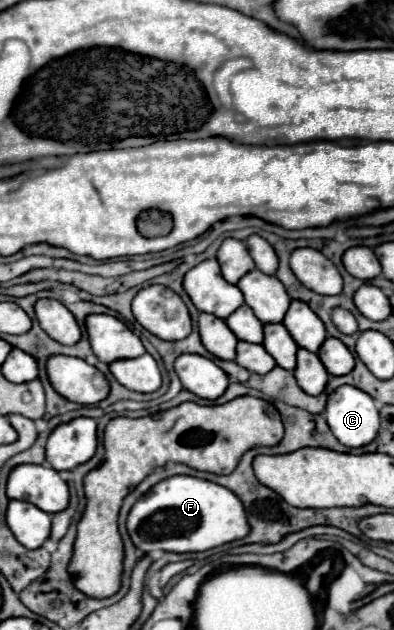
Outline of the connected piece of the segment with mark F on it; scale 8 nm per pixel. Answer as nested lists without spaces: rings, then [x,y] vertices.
[[[188,475],[168,477],[160,483],[156,483],[146,495],[142,495],[128,513],[126,529],[128,529],[128,535],[130,535],[132,543],[142,553],[150,553],[150,551],[156,551],[156,549],[170,551],[170,553],[208,551],[212,547],[242,539],[242,537],[246,537],[246,531],[250,531],[246,527],[244,507],[240,503],[240,499],[230,489],[226,489],[222,485],[216,485],[216,483],[210,483],[210,481],[204,481],[204,479],[198,479],[198,477],[188,477]]]

